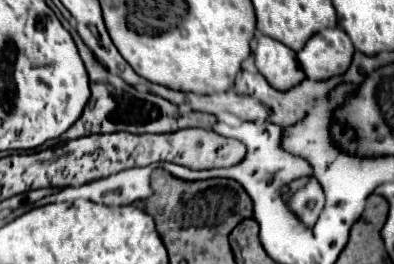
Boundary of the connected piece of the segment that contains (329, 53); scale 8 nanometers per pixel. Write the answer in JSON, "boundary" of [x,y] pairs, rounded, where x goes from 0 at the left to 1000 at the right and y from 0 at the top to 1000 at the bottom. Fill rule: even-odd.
{"boundary":[[[827,106],[797,129],[756,197],[777,295],[832,303],[868,288],[898,212],[898,174],[868,106]]]}

